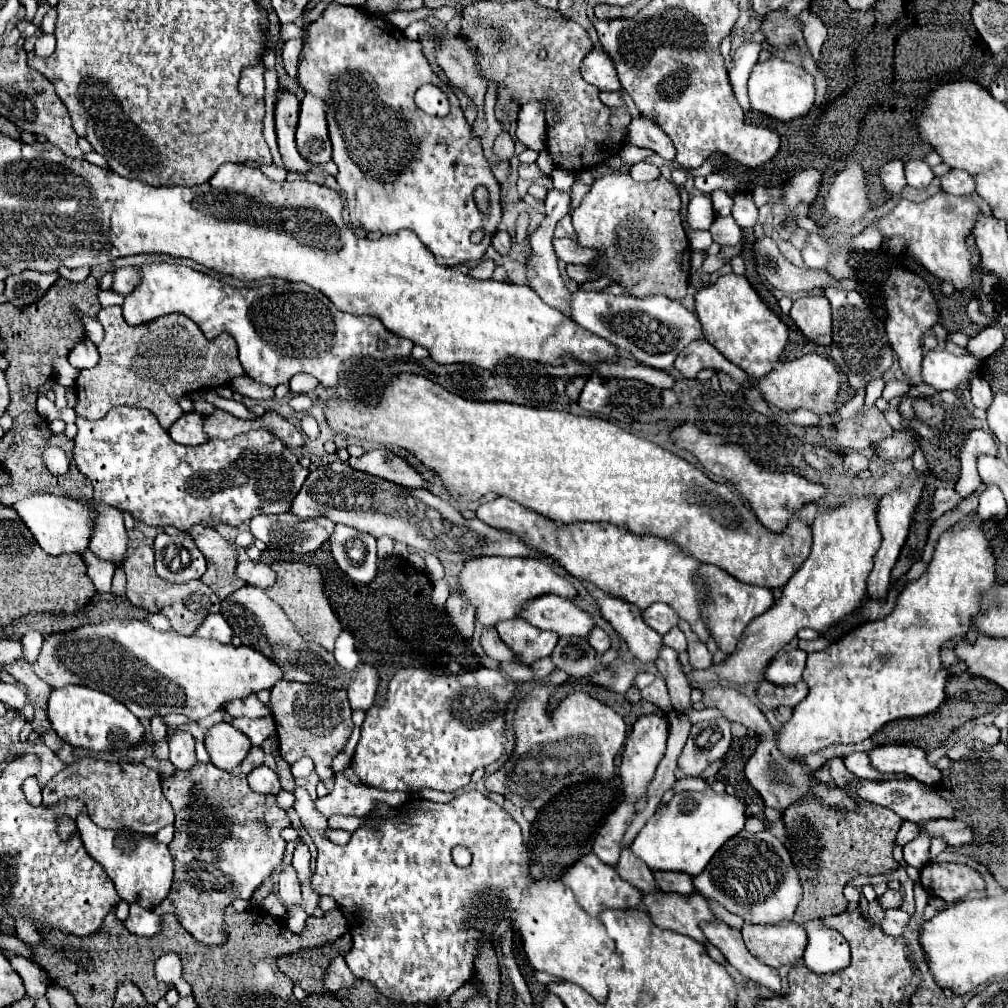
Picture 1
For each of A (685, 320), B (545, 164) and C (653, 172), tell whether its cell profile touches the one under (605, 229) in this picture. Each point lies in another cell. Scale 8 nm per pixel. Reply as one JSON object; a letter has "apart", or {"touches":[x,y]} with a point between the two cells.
{"A":{"touches":[654,295]},"B":"apart","C":{"touches":[642,181]}}

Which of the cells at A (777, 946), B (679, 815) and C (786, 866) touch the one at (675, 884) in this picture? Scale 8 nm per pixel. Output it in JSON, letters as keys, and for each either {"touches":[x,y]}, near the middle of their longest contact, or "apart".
{"A":"apart","B":{"touches":[675,871]},"C":{"touches":[693,884]}}

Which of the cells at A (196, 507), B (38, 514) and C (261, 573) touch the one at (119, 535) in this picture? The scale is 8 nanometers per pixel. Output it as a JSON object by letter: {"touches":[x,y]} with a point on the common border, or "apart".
{"A":{"touches":[107,503]},"B":{"touches":[92,520]},"C":"apart"}

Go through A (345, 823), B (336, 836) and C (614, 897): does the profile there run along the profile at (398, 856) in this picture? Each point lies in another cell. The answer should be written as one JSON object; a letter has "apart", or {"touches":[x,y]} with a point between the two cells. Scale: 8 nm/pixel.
{"A":{"touches":[360,825]},"B":{"touches":[335,842]},"C":{"touches":[577,899]}}

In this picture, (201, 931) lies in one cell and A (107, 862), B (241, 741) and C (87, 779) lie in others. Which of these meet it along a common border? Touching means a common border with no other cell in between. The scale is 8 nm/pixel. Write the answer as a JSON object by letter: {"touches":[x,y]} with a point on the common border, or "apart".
{"A":{"touches":[173,876]},"B":{"touches":[219,768]},"C":{"touches":[167,800]}}

